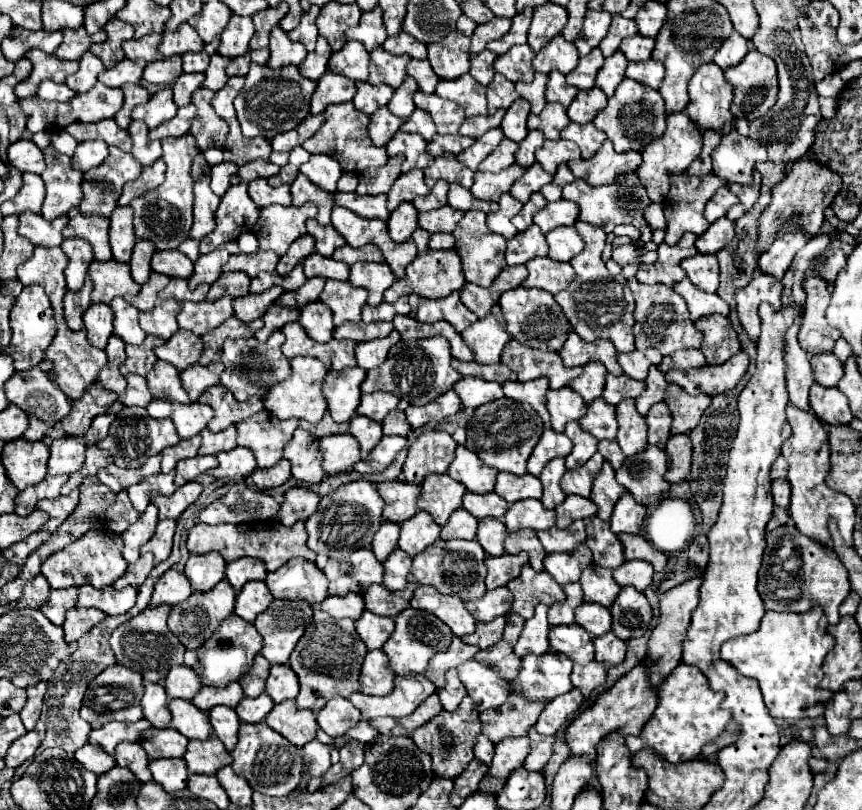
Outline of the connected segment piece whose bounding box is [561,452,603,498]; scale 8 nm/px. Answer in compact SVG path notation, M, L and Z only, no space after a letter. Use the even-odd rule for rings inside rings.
M595 452L587 464L575 468L575 470L567 470L561 478L561 488L565 494L579 494L583 498L589 498L591 492L591 484L593 484L593 476L595 472L599 472L599 468L603 466L603 456L599 456L599 452Z

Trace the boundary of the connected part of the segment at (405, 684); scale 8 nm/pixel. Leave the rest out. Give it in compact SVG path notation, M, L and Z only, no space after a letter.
M405 674L395 676L393 690L387 696L375 698L361 692L355 692L349 696L351 704L359 708L363 718L377 718L377 716L391 716L391 718L403 718L411 714L431 692L435 692L435 686L427 682L423 674Z

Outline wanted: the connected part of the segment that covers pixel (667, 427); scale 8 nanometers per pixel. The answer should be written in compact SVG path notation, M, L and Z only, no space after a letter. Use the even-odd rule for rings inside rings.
M659 402L649 408L647 416L647 434L649 434L649 444L665 448L669 436L671 436L671 414L667 412L667 404Z

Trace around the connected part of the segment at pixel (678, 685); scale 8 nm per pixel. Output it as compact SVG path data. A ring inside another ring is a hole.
M679 664L657 688L657 708L653 716L647 720L639 736L625 738L625 746L631 754L647 748L671 764L693 760L699 756L701 748L713 742L731 720L731 714L727 710L721 710L723 698L723 692L713 692L707 688L707 678L703 678L699 668Z

